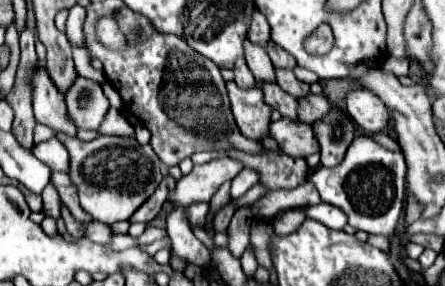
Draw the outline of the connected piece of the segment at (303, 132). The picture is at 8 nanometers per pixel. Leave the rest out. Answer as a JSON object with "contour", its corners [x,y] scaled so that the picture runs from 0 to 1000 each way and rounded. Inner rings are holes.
{"contour":[[[631,413],[622,427],[609,427],[609,476],[649,545],[690,552],[694,538],[717,531],[717,497],[708,483],[703,441],[694,441],[690,427]]]}

